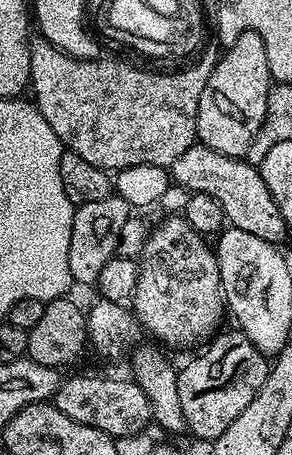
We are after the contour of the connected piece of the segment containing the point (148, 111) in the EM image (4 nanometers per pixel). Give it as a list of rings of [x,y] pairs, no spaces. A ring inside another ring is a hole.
[[[33,39],[30,43],[30,92],[33,92],[34,107],[50,126],[53,137],[67,151],[78,154],[78,158],[86,158],[90,166],[119,170],[149,164],[153,168],[167,169],[178,158],[182,158],[192,144],[197,143],[198,98],[202,98],[202,90],[218,59],[218,52],[206,48],[191,61],[193,64],[189,68],[181,72],[147,72],[144,68],[135,68],[132,65],[135,63],[124,58],[79,60],[46,39]]]

